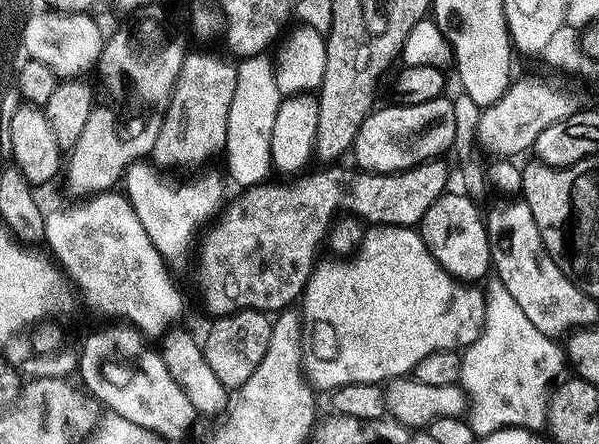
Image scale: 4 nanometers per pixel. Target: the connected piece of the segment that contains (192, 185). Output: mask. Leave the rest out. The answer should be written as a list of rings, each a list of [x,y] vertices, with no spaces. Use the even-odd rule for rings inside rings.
[[[140,161],[132,163],[127,168],[125,174],[125,194],[131,208],[134,209],[137,217],[141,221],[141,225],[145,229],[145,233],[149,237],[149,241],[153,243],[159,254],[164,260],[183,259],[191,251],[191,246],[195,243],[195,238],[199,235],[199,230],[210,224],[224,210],[225,198],[223,199],[223,181],[222,175],[199,175],[196,179],[191,179],[188,183],[183,183],[179,187],[179,191],[175,188],[175,183],[171,179],[166,179],[162,175],[164,173],[154,162]]]

